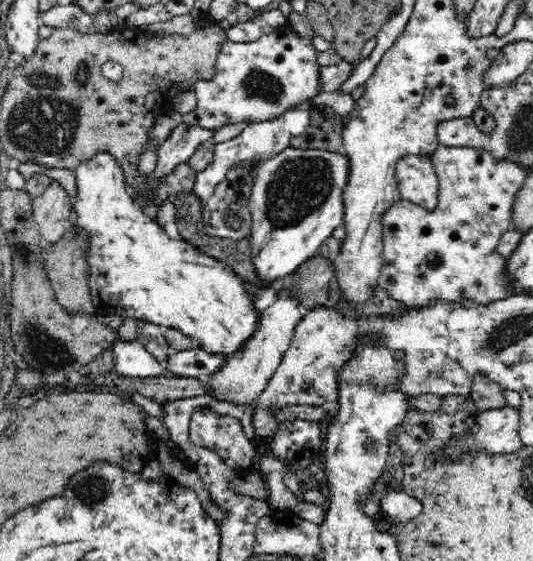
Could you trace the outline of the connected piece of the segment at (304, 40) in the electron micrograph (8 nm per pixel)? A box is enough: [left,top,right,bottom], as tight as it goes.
[138,25,321,175]

